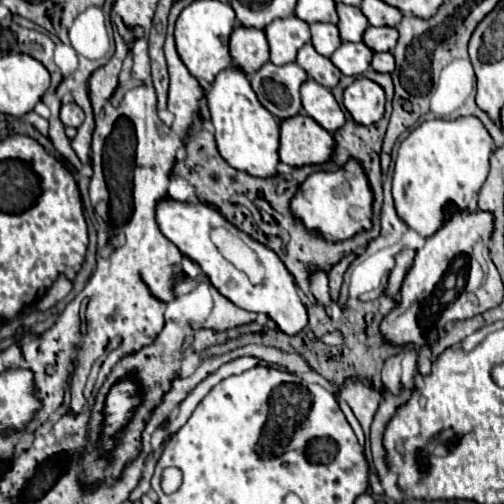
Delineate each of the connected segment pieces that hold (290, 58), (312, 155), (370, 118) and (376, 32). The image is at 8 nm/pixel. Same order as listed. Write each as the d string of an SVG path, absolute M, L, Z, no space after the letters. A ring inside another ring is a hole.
M295 15L287 19L275 19L269 27L265 27L265 37L269 41L271 63L287 65L293 63L297 51L309 43L309 25Z
M295 115L281 121L279 157L285 165L323 165L331 161L335 139L317 121L307 115Z
M359 77L345 89L345 107L361 125L373 125L383 117L385 93L377 83Z
M367 27L363 35L363 43L379 53L379 51L393 51L397 43L397 29L393 27Z

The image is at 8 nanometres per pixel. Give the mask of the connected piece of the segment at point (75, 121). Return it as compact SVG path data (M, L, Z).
M63 103L61 107L61 121L69 127L79 127L83 123L85 115L83 109L77 103Z

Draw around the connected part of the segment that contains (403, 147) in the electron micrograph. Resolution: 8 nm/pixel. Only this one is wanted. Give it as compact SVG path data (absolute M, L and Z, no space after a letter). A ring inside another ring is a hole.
M477 117L423 121L397 149L391 193L399 219L421 237L429 237L443 225L443 207L449 201L459 209L473 209L489 173L491 153L493 141Z

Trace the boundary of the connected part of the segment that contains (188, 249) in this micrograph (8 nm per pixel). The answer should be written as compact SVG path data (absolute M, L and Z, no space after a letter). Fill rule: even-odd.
M167 199L157 205L157 221L163 235L185 257L197 263L211 281L211 285L237 307L269 315L287 335L297 335L307 325L305 305L297 293L295 279L285 269L283 261L269 247L231 225L219 211L213 211L207 205L185 205L175 199ZM233 251L253 251L257 273L245 271L235 265L231 261Z

